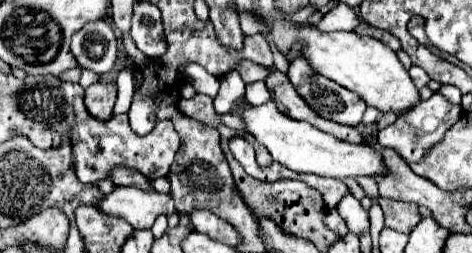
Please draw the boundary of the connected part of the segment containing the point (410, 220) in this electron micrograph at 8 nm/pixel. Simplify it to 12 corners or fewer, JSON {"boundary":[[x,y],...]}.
{"boundary":[[378,198],[386,228],[410,234],[422,220],[416,204]]}

